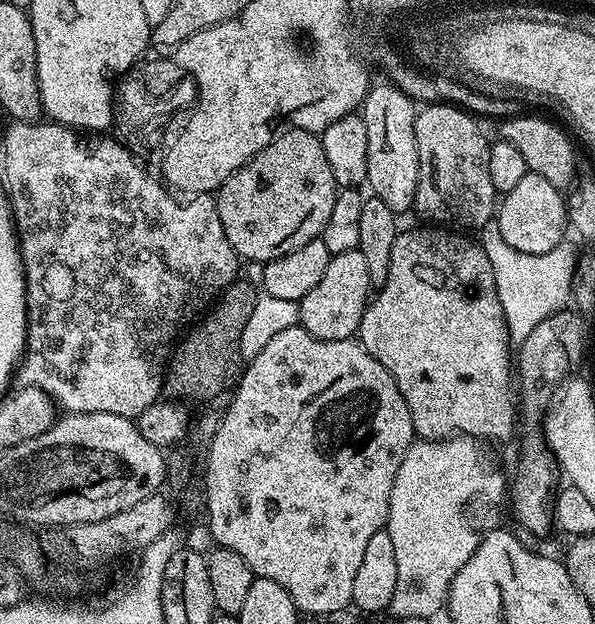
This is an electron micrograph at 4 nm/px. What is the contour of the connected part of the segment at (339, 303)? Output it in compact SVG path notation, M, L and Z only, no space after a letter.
M357 248L348 250L344 254L336 254L330 257L328 270L324 270L320 282L316 282L316 286L312 286L312 290L308 290L305 298L298 301L298 324L304 330L308 330L308 334L321 340L349 340L357 333L371 296L372 285L368 274L368 261L364 259L364 254L360 254Z

